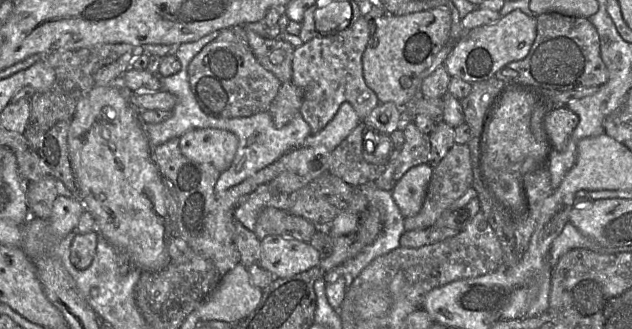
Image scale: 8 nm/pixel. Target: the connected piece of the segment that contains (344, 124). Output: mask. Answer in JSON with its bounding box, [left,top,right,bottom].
[305,102,360,152]

